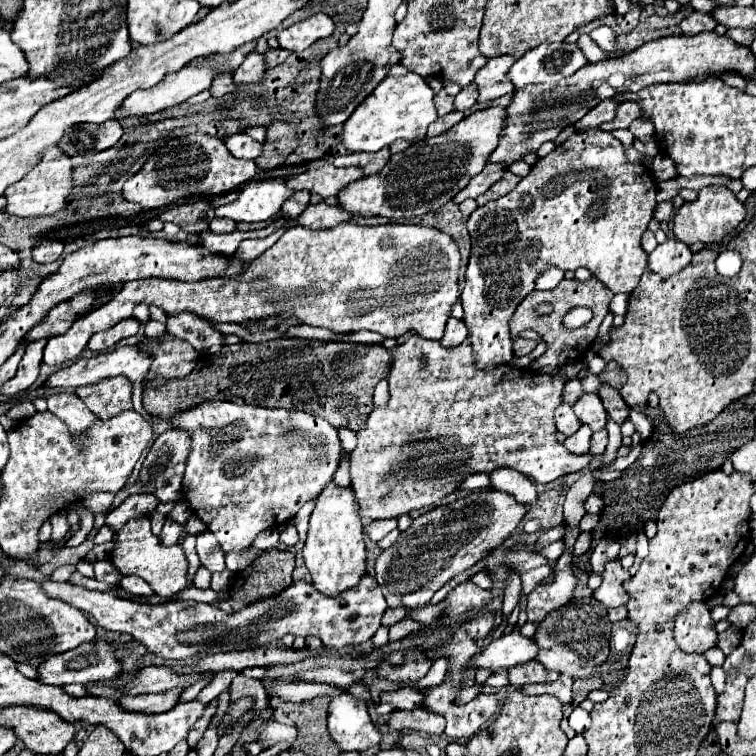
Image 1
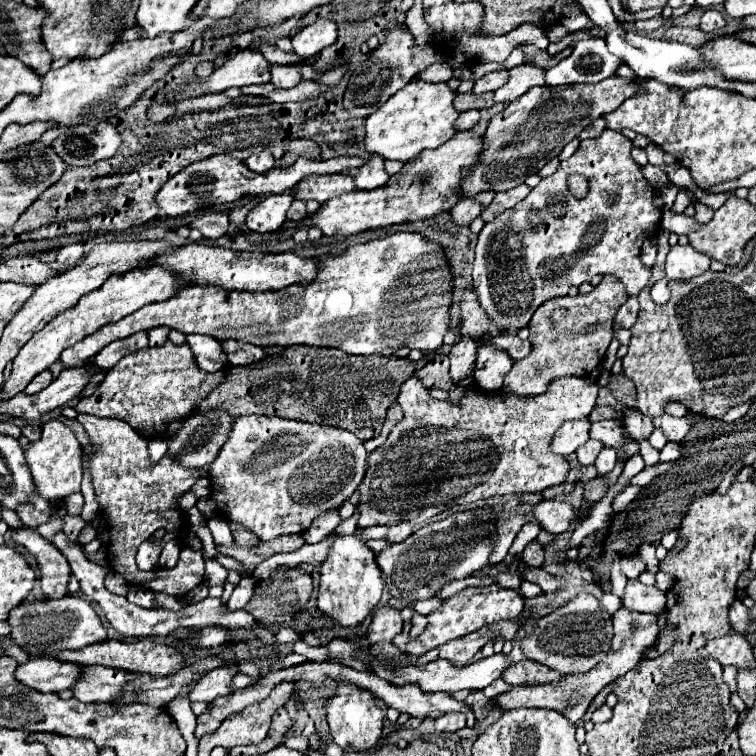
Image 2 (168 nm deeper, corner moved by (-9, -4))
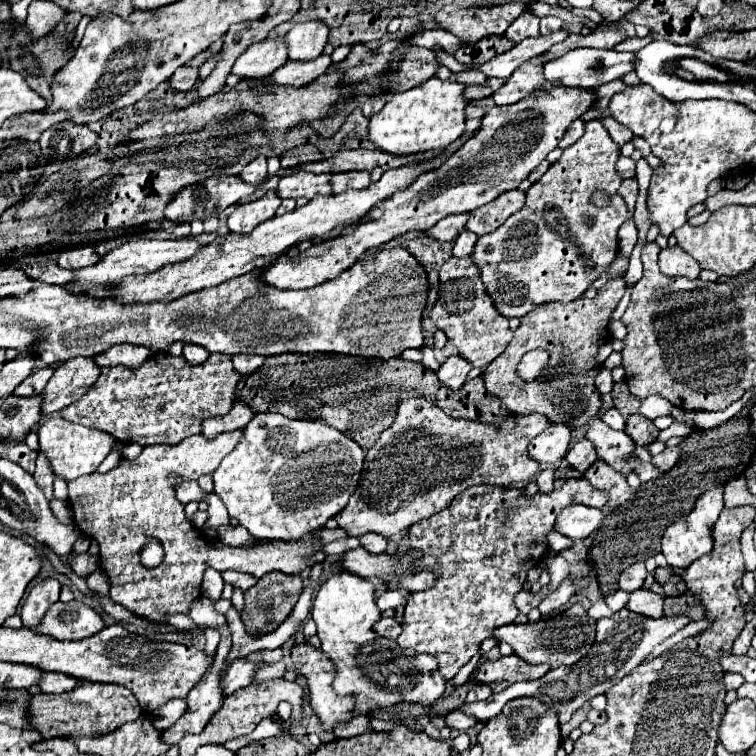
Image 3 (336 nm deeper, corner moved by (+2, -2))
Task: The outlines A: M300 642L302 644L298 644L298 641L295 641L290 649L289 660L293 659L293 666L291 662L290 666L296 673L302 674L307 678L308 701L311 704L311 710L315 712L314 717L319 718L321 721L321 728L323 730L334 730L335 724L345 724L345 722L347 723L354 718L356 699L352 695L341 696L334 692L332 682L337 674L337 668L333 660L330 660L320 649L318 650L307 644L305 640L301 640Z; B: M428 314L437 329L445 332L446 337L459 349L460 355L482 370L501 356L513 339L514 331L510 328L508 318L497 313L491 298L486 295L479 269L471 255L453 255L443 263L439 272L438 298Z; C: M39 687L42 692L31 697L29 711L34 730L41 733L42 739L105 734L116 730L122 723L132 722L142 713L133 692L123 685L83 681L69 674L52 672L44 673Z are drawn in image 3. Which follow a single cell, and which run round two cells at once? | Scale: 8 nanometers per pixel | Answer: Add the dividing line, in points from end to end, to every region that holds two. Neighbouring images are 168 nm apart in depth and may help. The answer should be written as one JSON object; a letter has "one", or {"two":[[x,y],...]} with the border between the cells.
{"A":"one","B":"one","C":{"two":[[84,682],[81,682],[65,693],[42,692]]}}

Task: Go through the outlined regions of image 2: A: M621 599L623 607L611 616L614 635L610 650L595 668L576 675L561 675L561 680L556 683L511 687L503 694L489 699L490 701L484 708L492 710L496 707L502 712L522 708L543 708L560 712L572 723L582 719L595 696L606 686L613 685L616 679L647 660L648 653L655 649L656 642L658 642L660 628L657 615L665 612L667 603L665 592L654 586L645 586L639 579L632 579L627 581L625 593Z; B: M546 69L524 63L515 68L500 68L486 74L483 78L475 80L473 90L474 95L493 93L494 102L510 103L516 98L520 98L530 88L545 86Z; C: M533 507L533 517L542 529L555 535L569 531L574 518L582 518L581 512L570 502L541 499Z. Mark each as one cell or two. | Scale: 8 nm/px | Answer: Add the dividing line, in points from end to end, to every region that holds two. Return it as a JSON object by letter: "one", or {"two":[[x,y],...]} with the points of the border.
{"A":{"two":[[623,607],[640,611],[656,615]]},"B":{"two":[[509,70],[507,80],[492,92]]},"C":"one"}

